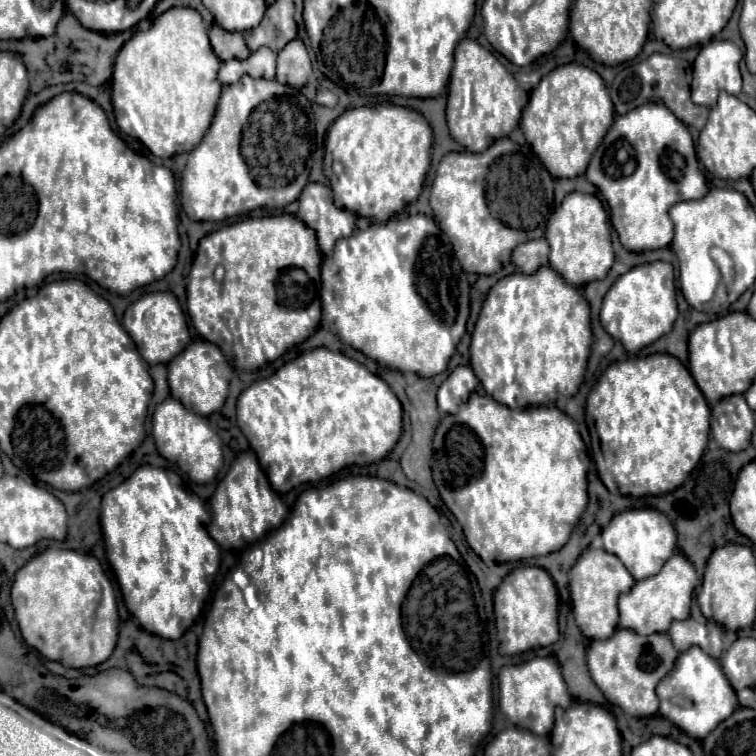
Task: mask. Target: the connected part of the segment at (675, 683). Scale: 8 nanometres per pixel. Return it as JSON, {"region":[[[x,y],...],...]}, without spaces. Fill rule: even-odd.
{"region":[[[690,647],[690,651],[680,653],[670,675],[658,683],[656,693],[660,697],[660,715],[696,739],[704,739],[738,707],[736,693],[724,677],[720,663],[706,655],[700,647]]]}

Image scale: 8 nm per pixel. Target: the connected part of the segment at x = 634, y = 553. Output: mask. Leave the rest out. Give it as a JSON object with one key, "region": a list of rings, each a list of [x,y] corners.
{"region":[[[628,509],[616,513],[610,525],[602,529],[602,539],[604,549],[620,557],[620,561],[636,581],[656,575],[666,563],[666,559],[670,559],[670,555],[674,555],[676,551],[676,531],[668,517],[656,509]]]}

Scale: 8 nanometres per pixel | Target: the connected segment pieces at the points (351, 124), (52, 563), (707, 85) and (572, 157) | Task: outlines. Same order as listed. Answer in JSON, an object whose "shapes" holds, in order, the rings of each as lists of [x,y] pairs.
{"shapes":[[[[374,105],[356,107],[344,111],[328,129],[330,141],[326,137],[326,177],[334,191],[336,207],[348,209],[356,215],[370,217],[376,221],[388,221],[394,213],[400,213],[410,201],[418,199],[428,167],[430,167],[430,148],[432,129],[422,119],[422,115],[408,107],[398,105]]],[[[46,549],[44,553],[32,557],[18,573],[12,585],[12,605],[16,611],[16,621],[20,625],[24,641],[38,649],[46,659],[58,661],[64,667],[94,667],[104,663],[118,639],[118,607],[112,581],[102,571],[102,565],[92,555],[80,555],[70,549]]],[[[710,41],[702,47],[694,61],[694,79],[692,79],[692,101],[696,105],[714,107],[718,93],[730,91],[738,95],[742,91],[740,61],[745,51],[740,51],[732,41]]],[[[568,63],[550,71],[530,93],[530,103],[522,111],[520,129],[534,153],[554,177],[578,177],[586,171],[592,153],[602,143],[614,121],[614,105],[602,77],[578,63]]]]}

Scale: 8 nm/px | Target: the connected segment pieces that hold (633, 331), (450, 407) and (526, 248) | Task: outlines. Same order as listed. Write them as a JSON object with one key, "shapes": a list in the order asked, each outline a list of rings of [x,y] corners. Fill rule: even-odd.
{"shapes":[[[[666,261],[638,265],[616,279],[604,297],[600,311],[602,327],[608,335],[618,339],[628,353],[638,353],[646,345],[666,335],[678,317],[674,269]]],[[[468,365],[456,367],[438,389],[438,407],[440,407],[440,411],[442,413],[458,411],[458,407],[476,389],[476,383],[478,383],[478,379],[476,379],[472,367],[468,367]]],[[[542,237],[542,239],[534,239],[518,245],[512,253],[512,261],[522,273],[536,273],[540,267],[548,265],[548,253],[550,253],[550,247]]]]}

